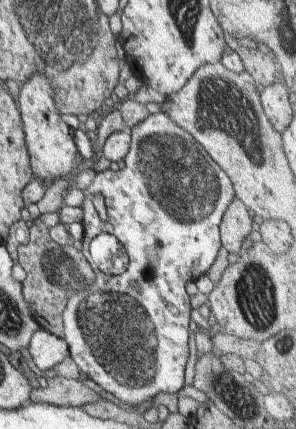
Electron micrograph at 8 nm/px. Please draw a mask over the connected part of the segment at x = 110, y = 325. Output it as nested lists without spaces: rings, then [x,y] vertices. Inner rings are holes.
[[[164,111],[148,115],[146,120],[135,124],[129,131],[131,133],[131,147],[124,158],[126,164],[124,169],[119,169],[118,171],[108,169],[107,171],[96,172],[94,181],[83,190],[85,194],[82,206],[84,236],[81,240],[81,252],[90,263],[96,275],[96,280],[95,282],[90,282],[89,285],[84,284],[82,288],[78,287],[78,290],[76,290],[76,288],[72,290],[72,298],[70,298],[70,302],[68,302],[63,312],[63,323],[64,338],[69,346],[70,357],[77,364],[83,377],[94,380],[100,388],[103,388],[106,392],[110,392],[110,394],[114,394],[118,400],[122,400],[122,402],[132,407],[138,407],[139,405],[148,403],[160,393],[177,393],[185,386],[184,369],[186,362],[188,362],[189,354],[188,323],[190,319],[193,318],[193,310],[190,307],[190,295],[188,295],[185,289],[186,282],[188,282],[188,280],[194,281],[203,274],[207,274],[210,266],[214,264],[214,260],[216,260],[218,250],[220,250],[221,246],[219,224],[221,223],[221,218],[227,206],[233,201],[235,192],[230,177],[213,161],[213,158],[204,150],[203,146],[200,145],[189,132],[186,132],[181,126],[178,126]],[[95,194],[102,194],[102,198],[104,198],[108,215],[106,222],[102,222],[92,203],[92,198],[94,198]],[[102,233],[114,235],[124,245],[124,248],[127,249],[129,265],[124,273],[117,275],[104,274],[99,268],[96,268],[96,264],[92,264],[88,246],[90,246],[91,239],[96,238],[96,236]]]

